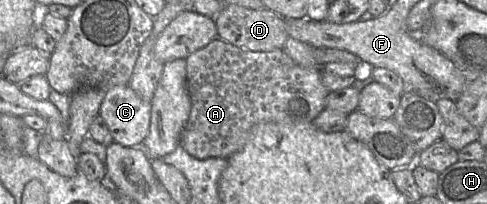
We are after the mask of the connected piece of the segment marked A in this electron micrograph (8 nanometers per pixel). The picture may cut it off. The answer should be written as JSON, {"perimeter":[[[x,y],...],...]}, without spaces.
{"perimeter":[[[216,38],[188,56],[186,62],[191,110],[181,132],[180,145],[196,159],[228,159],[242,149],[255,125],[264,122],[311,123],[325,109],[329,92],[322,84],[321,68],[301,67],[283,50],[253,52]]]}

